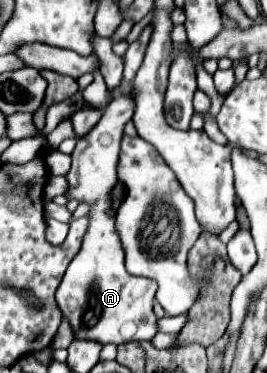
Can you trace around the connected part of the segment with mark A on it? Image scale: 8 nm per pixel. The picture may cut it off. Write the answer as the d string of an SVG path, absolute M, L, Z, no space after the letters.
M132 85L130 95L118 95L104 111L102 119L98 121L98 125L94 127L94 131L90 131L90 135L86 135L86 139L80 139L76 143L76 149L72 153L72 167L66 173L66 181L68 181L68 201L76 199L78 203L88 203L90 211L88 211L88 231L82 239L82 247L78 251L78 255L72 259L58 291L56 291L56 303L60 307L60 311L70 319L70 325L76 333L76 339L92 339L98 343L128 343L128 341L144 341L144 339L152 339L158 333L158 319L152 311L152 301L156 295L156 281L152 279L144 279L144 277L134 277L126 271L124 267L124 249L120 243L120 235L114 227L114 215L112 211L112 189L118 181L116 177L116 165L118 165L118 151L120 151L120 139L124 135L124 125L132 119L136 109L136 89Z

